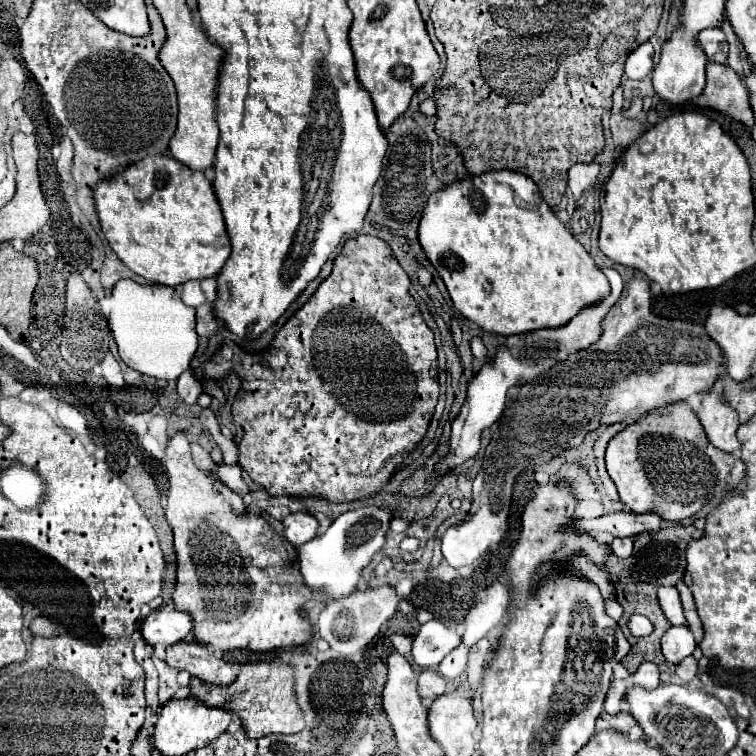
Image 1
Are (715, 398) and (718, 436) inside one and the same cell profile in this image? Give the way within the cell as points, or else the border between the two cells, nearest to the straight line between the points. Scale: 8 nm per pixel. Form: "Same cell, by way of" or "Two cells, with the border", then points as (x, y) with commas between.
Same cell, by way of (711, 421)

